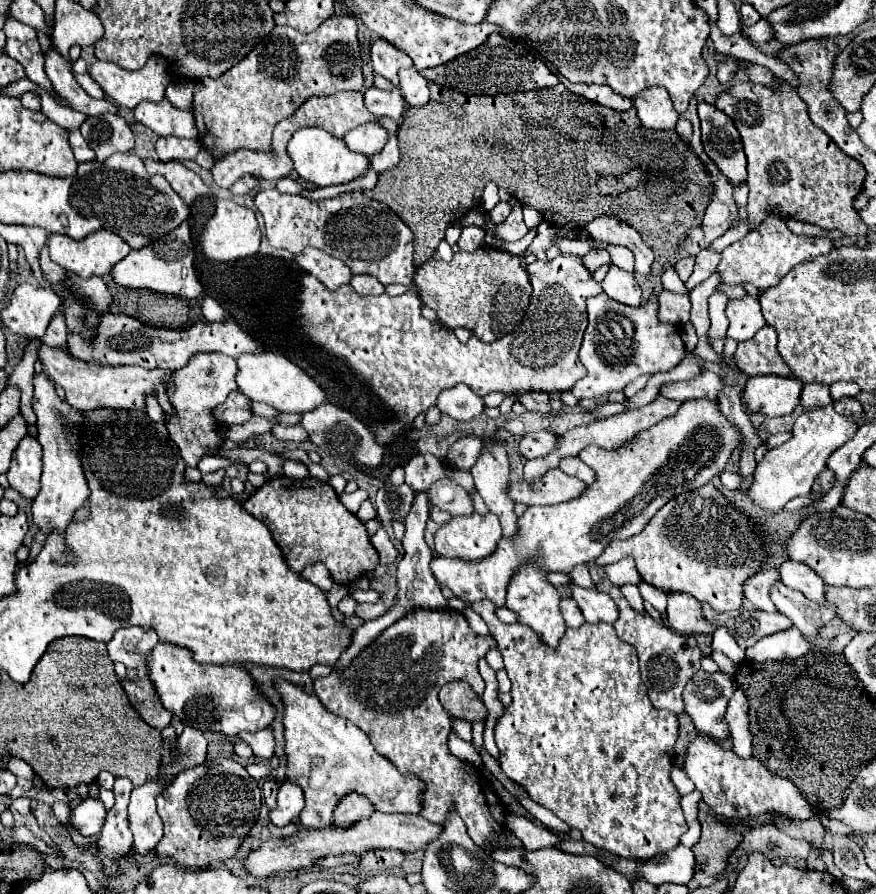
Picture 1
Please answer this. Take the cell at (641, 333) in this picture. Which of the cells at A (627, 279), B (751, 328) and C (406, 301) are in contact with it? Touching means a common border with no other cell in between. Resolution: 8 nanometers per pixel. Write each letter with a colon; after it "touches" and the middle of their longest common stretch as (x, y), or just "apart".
A: touches (620, 301)
B: apart
C: touches (582, 341)

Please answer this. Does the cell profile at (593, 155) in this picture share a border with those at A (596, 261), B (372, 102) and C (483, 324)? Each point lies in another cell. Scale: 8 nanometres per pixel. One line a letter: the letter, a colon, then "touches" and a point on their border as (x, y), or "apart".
A: apart
B: touches (402, 115)
C: touches (425, 261)

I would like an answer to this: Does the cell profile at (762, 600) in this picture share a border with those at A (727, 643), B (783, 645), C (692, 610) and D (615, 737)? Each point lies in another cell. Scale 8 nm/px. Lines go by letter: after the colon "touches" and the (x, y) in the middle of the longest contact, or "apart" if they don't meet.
A: apart
B: apart
C: apart
D: apart

